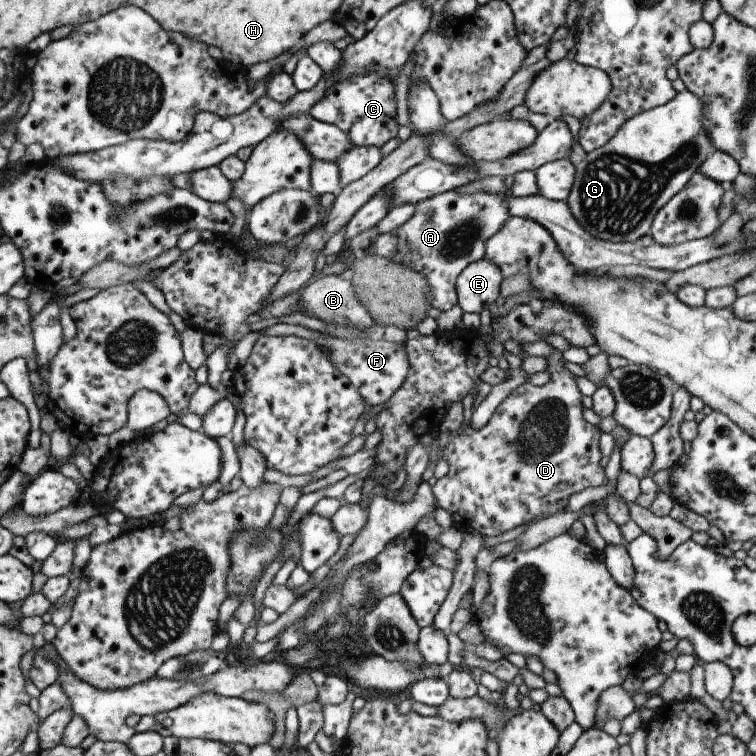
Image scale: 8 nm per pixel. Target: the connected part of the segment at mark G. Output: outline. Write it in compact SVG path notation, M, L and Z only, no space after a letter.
M683 90L665 104L623 121L603 146L585 153L585 157L574 166L573 184L564 201L575 222L596 239L612 243L634 243L649 234L657 211L687 184L697 167L714 151L703 130L701 117L701 101L693 93Z

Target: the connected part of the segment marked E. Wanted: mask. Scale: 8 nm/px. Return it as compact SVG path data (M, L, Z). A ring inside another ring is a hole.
M485 258L469 263L456 278L456 303L463 313L479 314L500 296L502 279L500 270Z

